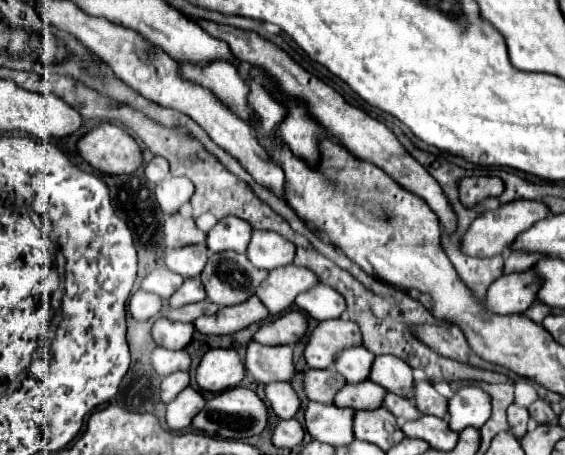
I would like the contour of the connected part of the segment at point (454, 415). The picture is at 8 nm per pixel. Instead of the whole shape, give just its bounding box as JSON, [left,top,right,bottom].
[448,386,490,432]

